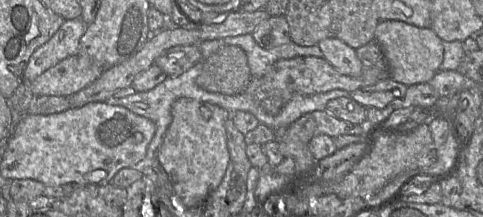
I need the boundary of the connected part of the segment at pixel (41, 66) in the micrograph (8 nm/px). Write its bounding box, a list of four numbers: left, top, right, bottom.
[23,20,88,81]

